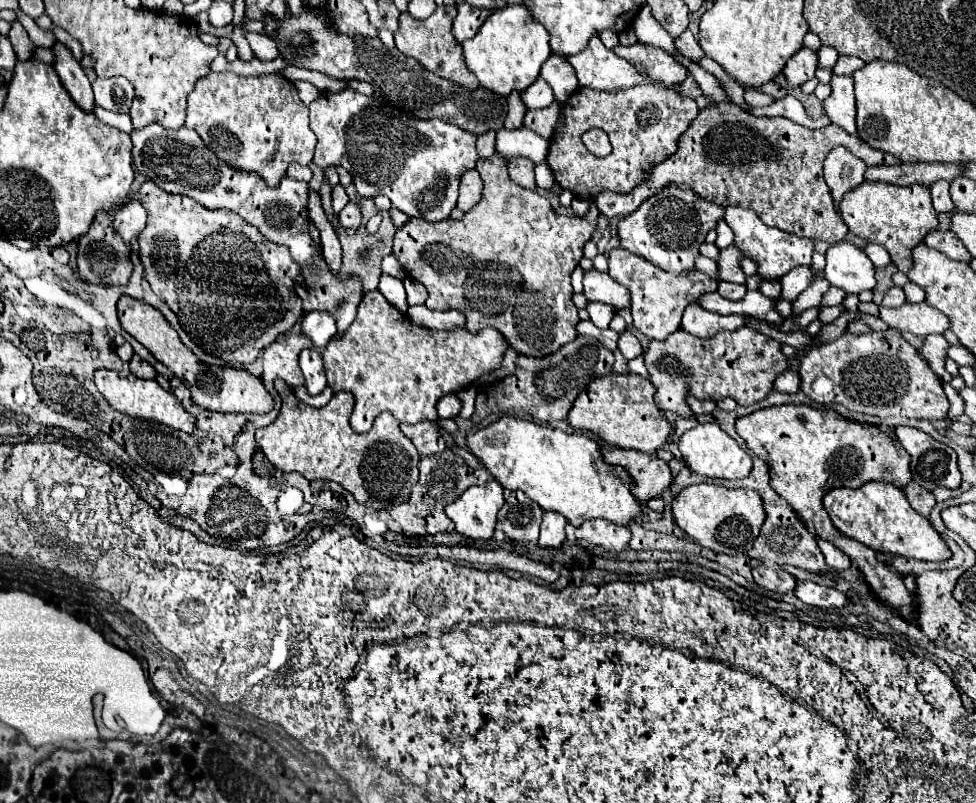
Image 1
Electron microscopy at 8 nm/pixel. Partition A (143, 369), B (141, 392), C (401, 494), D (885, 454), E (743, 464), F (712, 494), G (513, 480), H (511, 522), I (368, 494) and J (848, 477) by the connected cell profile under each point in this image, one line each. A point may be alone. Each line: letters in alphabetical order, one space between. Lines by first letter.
A
B
C I
D J
E
F
G
H

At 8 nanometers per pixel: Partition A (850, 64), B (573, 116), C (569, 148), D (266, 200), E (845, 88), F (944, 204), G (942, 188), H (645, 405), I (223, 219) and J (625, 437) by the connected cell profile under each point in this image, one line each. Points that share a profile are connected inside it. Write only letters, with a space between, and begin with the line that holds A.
A
B C
D
E
F G
H J
I

